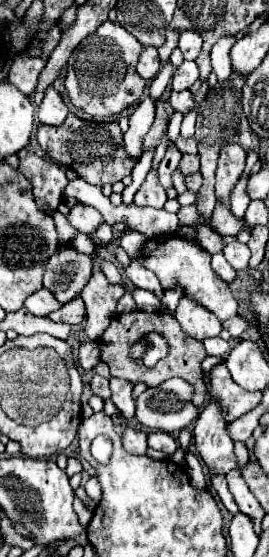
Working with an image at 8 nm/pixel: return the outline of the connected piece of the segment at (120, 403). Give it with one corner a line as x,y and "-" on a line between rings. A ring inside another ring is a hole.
111,380
111,400
127,420
135,418
135,402
131,398
133,384
127,380

